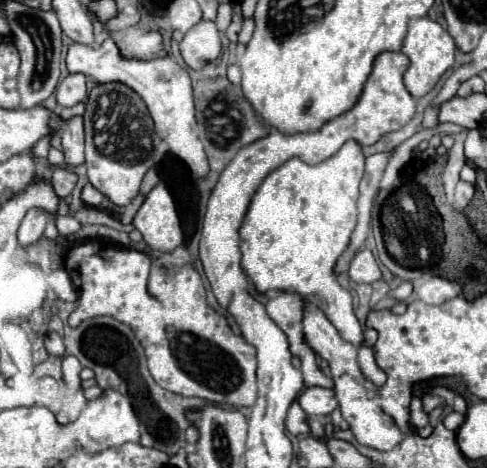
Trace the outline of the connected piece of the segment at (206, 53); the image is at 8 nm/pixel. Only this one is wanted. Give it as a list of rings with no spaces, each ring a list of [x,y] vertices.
[[[200,21],[180,41],[180,53],[190,69],[202,69],[220,55],[220,33],[214,21]]]

